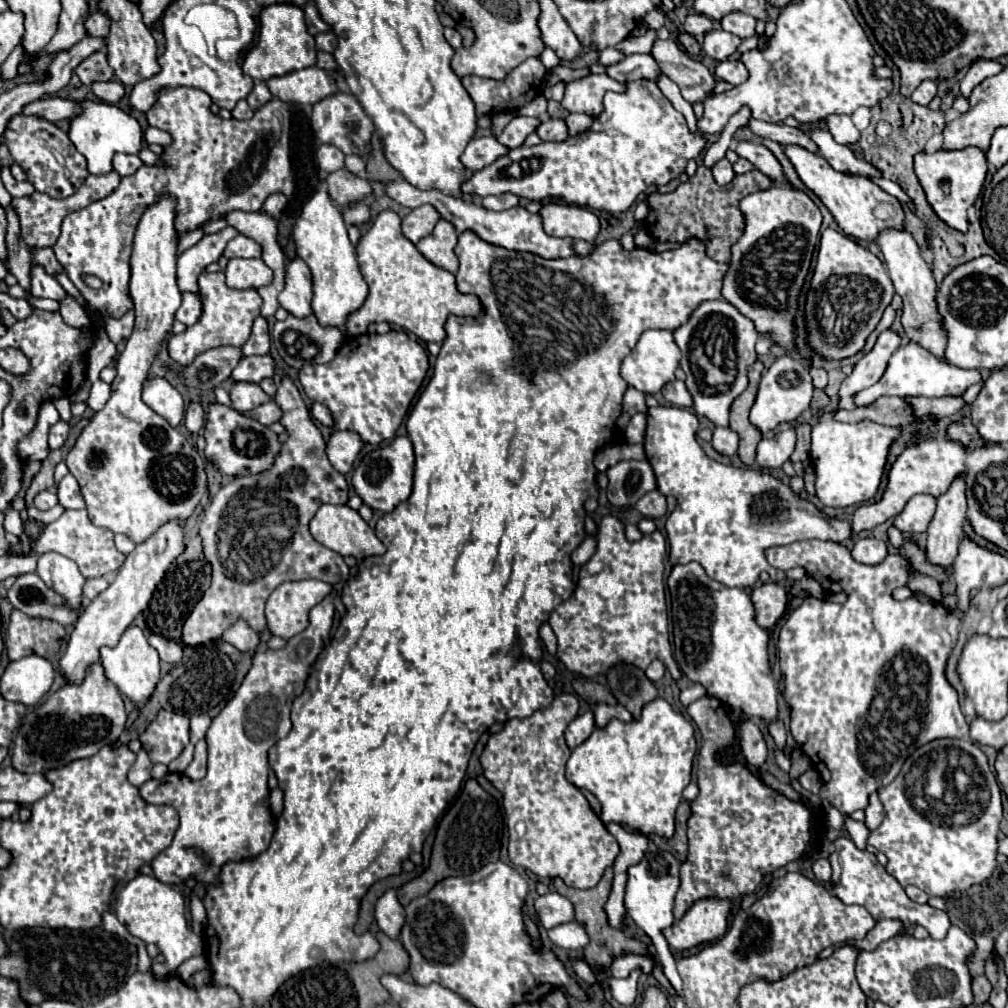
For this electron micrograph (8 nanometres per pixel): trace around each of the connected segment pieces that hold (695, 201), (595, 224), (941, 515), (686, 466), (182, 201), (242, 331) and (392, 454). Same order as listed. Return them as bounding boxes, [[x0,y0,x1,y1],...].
[[645,166,771,262],[541,202,599,242],[927,478,967,568],[645,406,851,588],[53,88,293,318],[167,272,261,364],[353,436,415,512]]

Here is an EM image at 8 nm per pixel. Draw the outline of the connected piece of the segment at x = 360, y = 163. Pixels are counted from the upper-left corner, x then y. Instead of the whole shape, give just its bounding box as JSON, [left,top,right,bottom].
[345,156,365,174]

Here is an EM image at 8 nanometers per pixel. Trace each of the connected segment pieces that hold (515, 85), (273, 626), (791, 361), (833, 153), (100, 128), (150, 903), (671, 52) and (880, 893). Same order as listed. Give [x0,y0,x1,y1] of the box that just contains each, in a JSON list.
[[463,58,547,116],[265,580,331,640],[751,356,813,434],[805,126,881,176],[69,102,143,174],[115,874,203,978],[651,40,715,102],[829,836,951,940]]

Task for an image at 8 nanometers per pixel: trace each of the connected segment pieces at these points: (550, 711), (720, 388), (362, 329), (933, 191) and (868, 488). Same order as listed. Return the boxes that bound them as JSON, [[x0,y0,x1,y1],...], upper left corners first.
[[481,694,619,888],[673,298,759,426],[345,210,481,344],[915,148,987,232],[811,410,901,508]]

